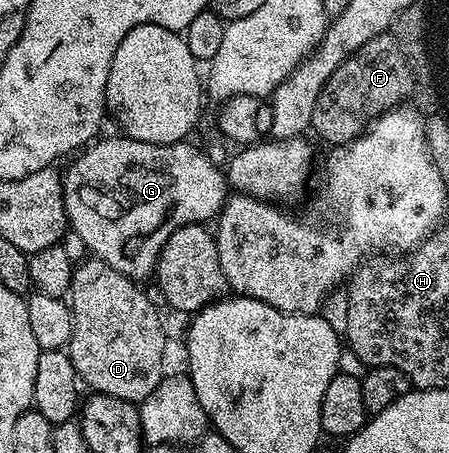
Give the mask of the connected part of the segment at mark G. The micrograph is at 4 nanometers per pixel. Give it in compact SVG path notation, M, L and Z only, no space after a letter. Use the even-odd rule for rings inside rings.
M127 137L119 138L101 138L83 148L71 160L73 163L69 165L68 172L63 172L68 225L85 242L87 250L95 258L106 261L110 269L118 269L118 273L133 281L151 280L162 253L162 245L170 241L170 233L191 223L207 224L215 220L224 208L230 188L220 172L223 170L211 163L201 148L199 151L198 148L191 147L191 142L154 145Z

